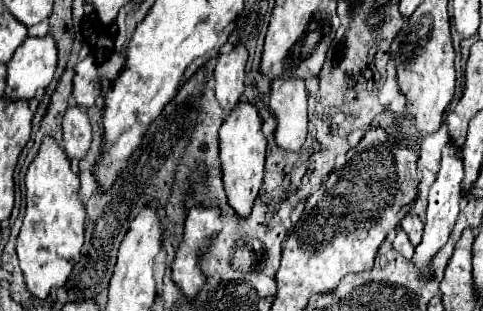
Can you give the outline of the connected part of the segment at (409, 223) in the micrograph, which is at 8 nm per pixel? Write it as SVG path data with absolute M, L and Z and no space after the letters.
M408 214L408 216L406 216L402 222L400 222L400 228L402 228L402 230L408 234L408 238L410 238L410 242L412 242L414 246L418 246L418 244L420 244L424 224L420 222L420 218L418 218L418 216Z

